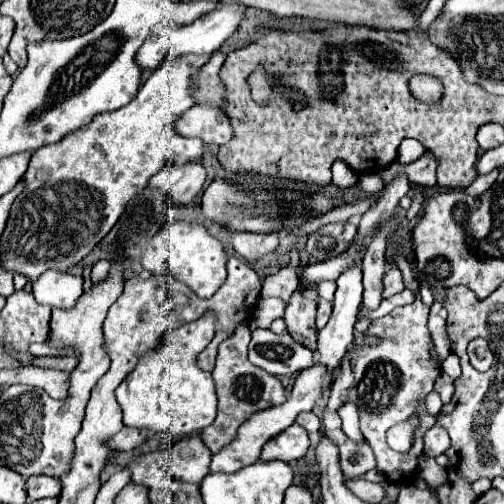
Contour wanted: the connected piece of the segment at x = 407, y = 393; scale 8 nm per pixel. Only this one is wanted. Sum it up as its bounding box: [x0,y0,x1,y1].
[328,257,440,483]

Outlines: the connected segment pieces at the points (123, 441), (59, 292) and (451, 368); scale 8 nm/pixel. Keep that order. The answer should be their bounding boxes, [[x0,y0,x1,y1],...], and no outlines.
[[114,429,146,451],[32,271,82,309],[442,353,460,379]]

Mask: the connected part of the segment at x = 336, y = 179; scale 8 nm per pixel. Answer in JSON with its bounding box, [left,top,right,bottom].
[332,159,358,189]

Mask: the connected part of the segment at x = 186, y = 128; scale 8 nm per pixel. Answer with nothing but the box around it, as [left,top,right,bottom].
[176,105,234,145]

